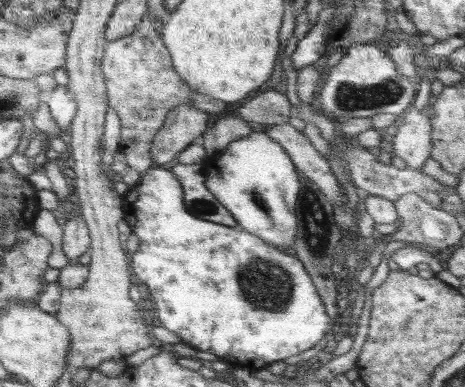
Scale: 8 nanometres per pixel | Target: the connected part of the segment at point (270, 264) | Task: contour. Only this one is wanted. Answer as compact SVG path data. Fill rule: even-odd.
M162 165L152 166L146 172L143 172L140 182L128 189L126 194L122 196L122 212L123 219L128 222L131 232L140 239L138 250L130 256L131 272L150 289L150 294L154 297L154 306L156 306L154 310L155 322L178 334L184 344L190 344L192 348L200 351L214 353L218 356L218 359L225 360L234 367L254 368L255 371L262 369L262 366L266 366L271 362L284 361L290 356L296 356L300 352L304 352L304 350L310 350L324 336L331 336L330 328L334 326L334 322L330 320L331 316L326 313L324 302L316 292L314 280L307 274L307 270L304 270L302 262L296 260L294 256L288 256L283 250L276 248L274 245L264 242L259 236L242 229L238 224L235 227L224 226L222 223L215 223L195 216L186 208L184 188L180 183L180 179L172 173L170 168Z

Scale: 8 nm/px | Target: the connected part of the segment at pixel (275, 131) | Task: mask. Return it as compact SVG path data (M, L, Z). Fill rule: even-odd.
M284 123L264 125L263 132L284 147L300 172L306 178L310 178L313 183L318 184L322 194L333 206L342 206L348 202L346 191L340 187L338 177L330 169L328 160L316 151L310 139L303 135L303 131L294 128L291 124Z

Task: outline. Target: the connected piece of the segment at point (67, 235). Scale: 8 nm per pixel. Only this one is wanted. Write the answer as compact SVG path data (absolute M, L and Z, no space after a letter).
M76 207L73 216L63 225L62 252L70 264L76 263L81 255L89 251L90 244L88 225Z

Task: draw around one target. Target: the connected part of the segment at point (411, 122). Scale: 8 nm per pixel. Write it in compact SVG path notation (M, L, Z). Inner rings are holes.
M413 104L408 106L403 116L404 123L398 127L393 138L394 154L398 158L402 158L406 162L406 166L419 169L431 157L431 150L433 149L431 120L428 119L426 111L418 110Z

